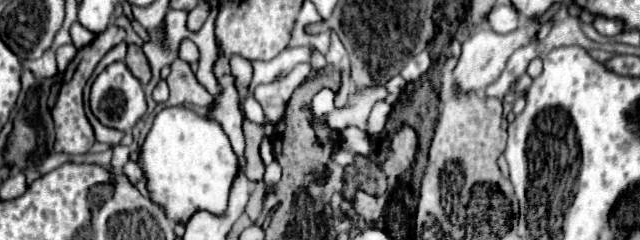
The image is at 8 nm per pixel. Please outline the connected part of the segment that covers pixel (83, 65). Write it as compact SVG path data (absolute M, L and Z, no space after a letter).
M109 26L101 36L95 36L95 40L87 46L83 46L77 56L73 58L73 62L67 66L65 74L63 74L63 84L61 84L61 92L57 98L57 104L53 108L53 120L55 120L55 130L57 130L57 140L55 140L55 150L57 152L67 152L67 154L85 154L91 150L93 142L95 142L95 134L93 128L85 116L83 110L83 88L87 84L87 80L91 78L95 66L99 64L99 60L117 44L121 44L125 40L125 32L119 26Z

